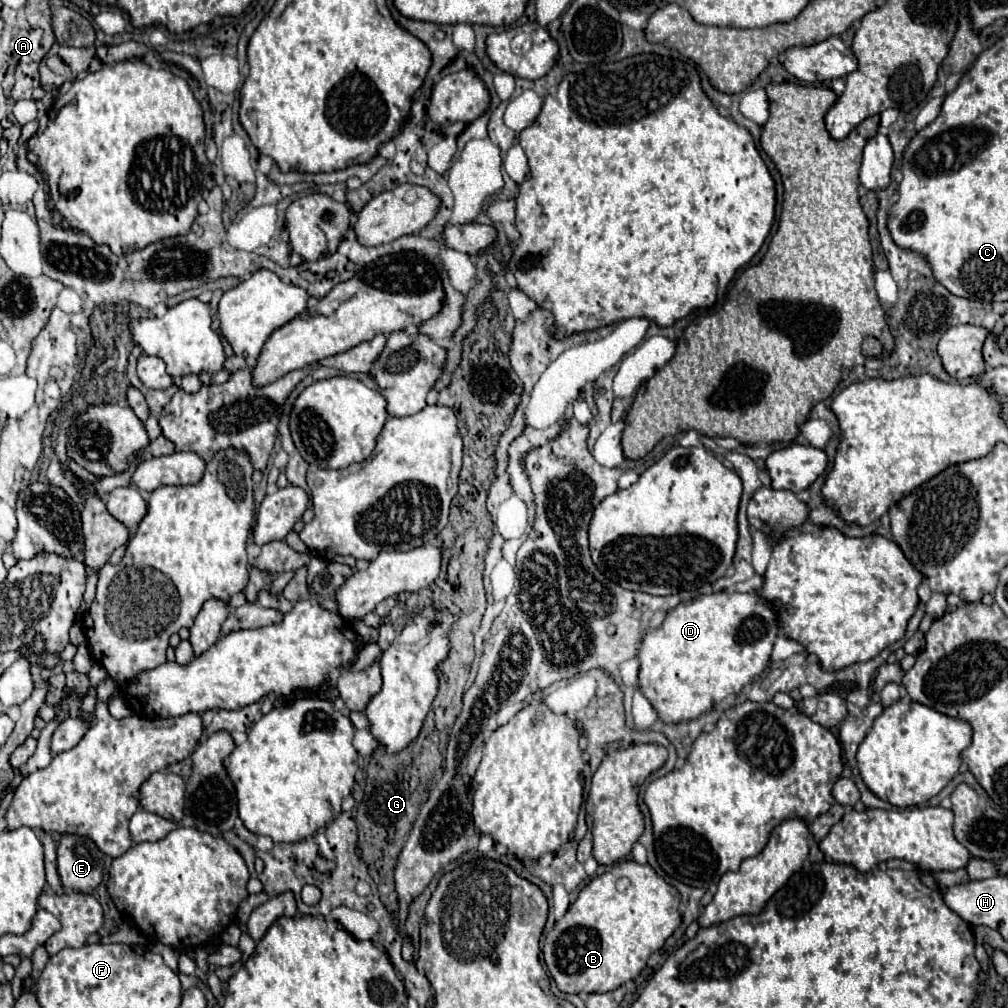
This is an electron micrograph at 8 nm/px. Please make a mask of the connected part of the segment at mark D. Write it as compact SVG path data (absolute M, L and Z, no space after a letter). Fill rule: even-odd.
M724 590L718 594L700 596L692 602L682 602L666 614L666 620L658 630L648 630L642 640L638 652L640 690L658 712L658 718L666 724L700 718L704 712L720 704L728 694L738 694L756 676L760 676L764 668L770 666L776 634L778 634L778 618L770 608L770 604L756 592L740 594Z

